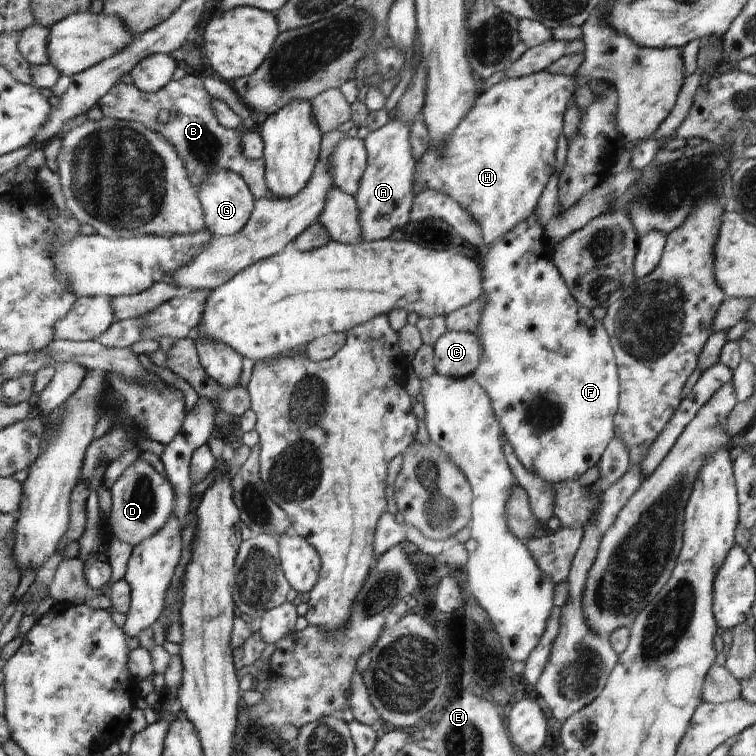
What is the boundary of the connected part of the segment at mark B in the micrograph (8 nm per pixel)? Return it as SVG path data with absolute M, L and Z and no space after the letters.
M189 70L182 79L172 79L164 88L150 93L142 92L132 83L119 81L100 97L97 105L104 117L136 121L156 133L161 133L181 155L196 188L200 188L200 184L210 172L228 170L243 177L256 198L272 199L273 192L265 180L265 160L250 160L245 155L241 145L243 128L228 129L220 123L212 105L212 97L202 86L201 78L201 73Z

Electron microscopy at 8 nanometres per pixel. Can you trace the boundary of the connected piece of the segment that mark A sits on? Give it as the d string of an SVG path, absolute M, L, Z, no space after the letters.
M394 117L379 129L370 131L363 140L367 152L367 164L358 192L354 196L358 206L358 222L362 241L390 240L409 221L416 192L413 188L417 160L410 148L410 125Z

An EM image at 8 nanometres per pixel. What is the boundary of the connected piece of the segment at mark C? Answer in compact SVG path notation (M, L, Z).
M446 331L434 347L435 372L440 376L464 378L480 366L480 352L484 346L475 334Z

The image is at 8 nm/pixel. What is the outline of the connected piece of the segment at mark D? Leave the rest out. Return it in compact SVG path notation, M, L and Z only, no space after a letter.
M142 458L128 466L111 486L112 510L108 514L107 529L118 540L135 547L142 540L156 535L169 522L176 506L176 490L167 478L156 472L154 467Z

